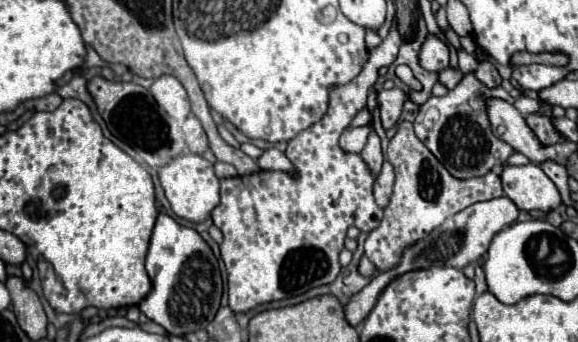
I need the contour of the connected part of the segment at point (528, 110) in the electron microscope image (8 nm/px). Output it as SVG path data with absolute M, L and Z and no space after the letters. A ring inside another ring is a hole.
M523 95L517 97L513 105L515 105L515 109L521 111L523 115L531 115L533 111L539 111L539 105L535 103L535 99L531 99L531 97L523 97Z

